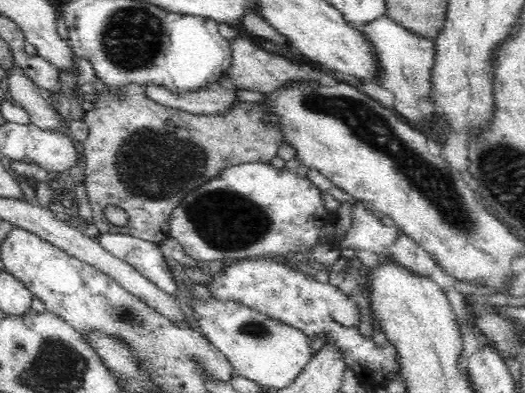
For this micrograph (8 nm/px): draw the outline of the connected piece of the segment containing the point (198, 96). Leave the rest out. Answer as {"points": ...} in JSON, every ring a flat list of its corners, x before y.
{"points":[[219,82,185,94,170,92,169,89,153,83,147,83,142,87,151,101,190,114,225,114,229,108,233,108,235,102,241,102,232,88,225,88]]}

